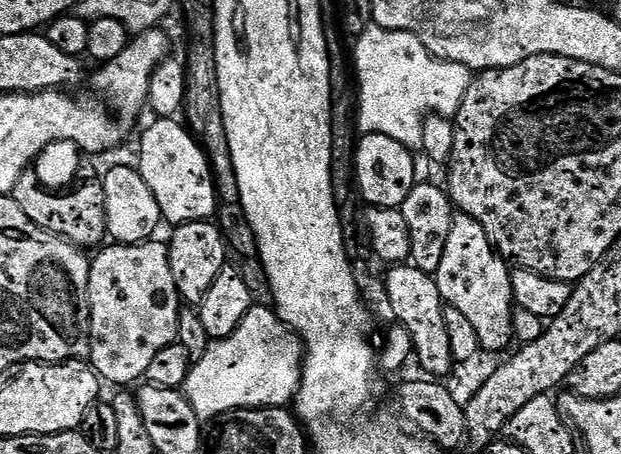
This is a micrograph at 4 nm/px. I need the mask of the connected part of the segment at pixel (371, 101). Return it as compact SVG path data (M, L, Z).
M370 25L356 43L355 79L357 75L357 83L361 86L361 111L359 107L355 115L356 126L366 135L391 137L391 141L399 141L399 145L408 147L415 153L415 183L432 182L435 165L421 151L423 125L431 115L456 116L467 97L467 89L473 83L474 72L446 59L436 59L422 48L419 37L409 31L392 31Z

